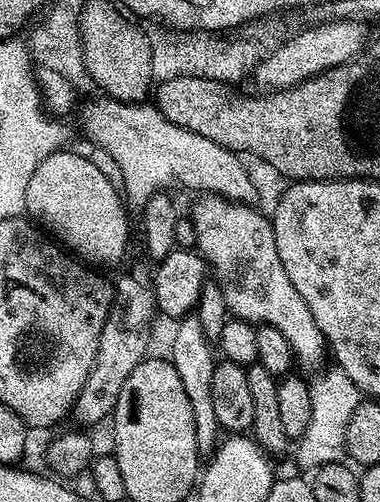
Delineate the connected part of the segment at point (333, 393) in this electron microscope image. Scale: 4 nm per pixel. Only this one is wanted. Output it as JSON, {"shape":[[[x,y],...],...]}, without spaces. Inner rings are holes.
{"shape":[[[324,369],[318,375],[320,378],[316,382],[310,383],[313,408],[311,409],[309,428],[305,428],[303,437],[298,439],[296,445],[299,447],[295,450],[295,458],[308,472],[330,462],[344,461],[347,453],[349,416],[353,416],[353,412],[361,401],[361,391],[355,387],[353,380],[349,380],[349,376],[345,376],[343,370],[330,369]]]}

